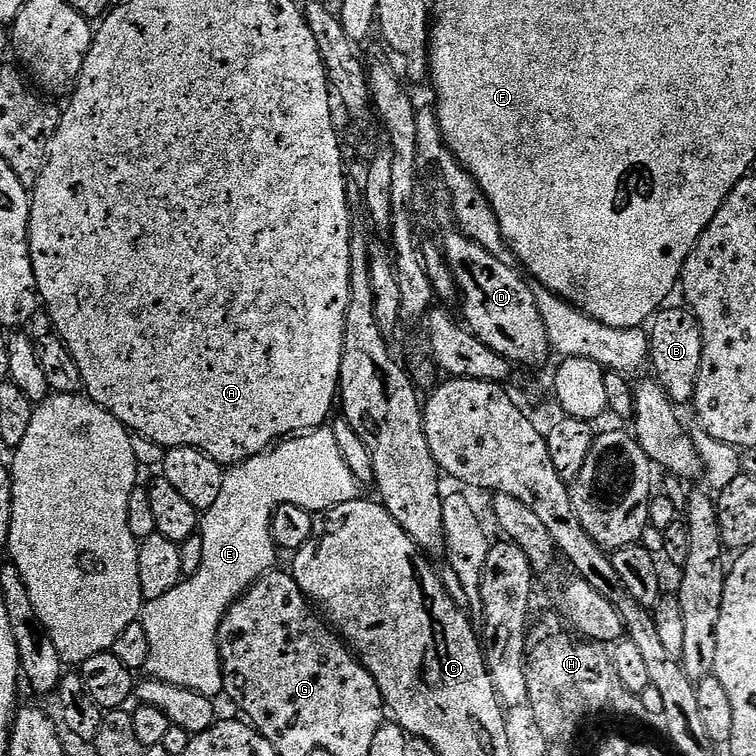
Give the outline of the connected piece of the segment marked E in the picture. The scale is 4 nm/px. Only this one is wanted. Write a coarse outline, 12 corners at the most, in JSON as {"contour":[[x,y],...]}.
{"contour":[[328,426],[229,467],[201,569],[147,601],[147,675],[224,691],[220,623],[277,567],[272,517],[361,492]]}

